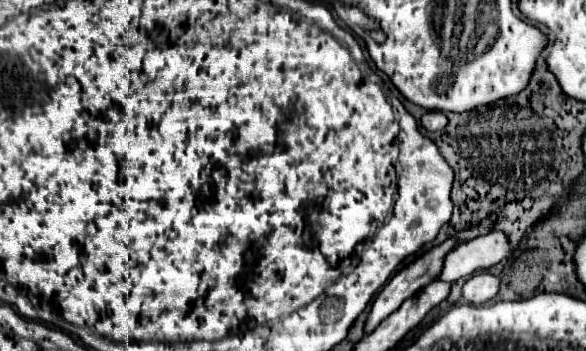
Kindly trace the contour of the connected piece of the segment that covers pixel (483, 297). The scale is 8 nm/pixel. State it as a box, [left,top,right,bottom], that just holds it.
[462,273,500,305]

